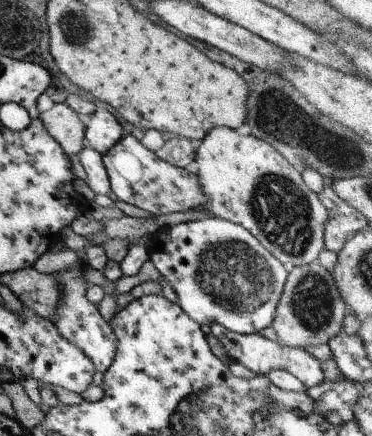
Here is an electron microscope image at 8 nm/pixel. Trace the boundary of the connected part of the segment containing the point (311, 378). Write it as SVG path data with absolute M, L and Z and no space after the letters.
M210 323L209 327L213 337L223 345L223 349L225 349L230 359L242 364L257 375L265 376L270 369L282 369L294 375L306 388L317 385L324 380L320 362L305 352L303 348L281 345L277 340L268 340L257 332L254 334L240 334L229 331L216 323Z

